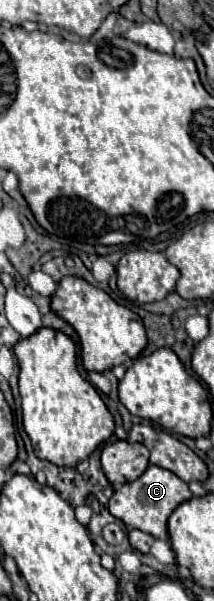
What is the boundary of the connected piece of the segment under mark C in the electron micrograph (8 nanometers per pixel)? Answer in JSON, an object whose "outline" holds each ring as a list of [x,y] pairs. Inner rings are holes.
{"outline":[[[148,466],[148,470],[134,482],[120,486],[110,498],[110,514],[126,524],[126,528],[136,528],[146,534],[152,534],[158,540],[168,540],[168,518],[170,514],[186,500],[192,498],[192,492],[184,480],[180,480],[170,470],[160,466]]]}

